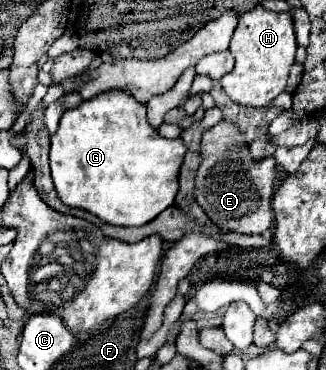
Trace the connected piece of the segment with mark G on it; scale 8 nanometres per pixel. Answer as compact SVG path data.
M106 91L94 99L82 101L76 109L68 109L62 115L58 131L52 135L50 169L62 203L86 209L106 223L136 227L150 223L158 213L174 203L184 155L186 149L182 139L164 139L150 127L150 123L146 123L146 105L134 101L126 91Z

